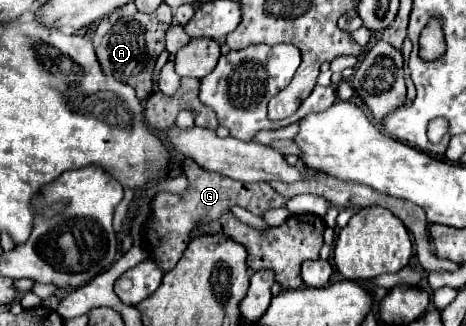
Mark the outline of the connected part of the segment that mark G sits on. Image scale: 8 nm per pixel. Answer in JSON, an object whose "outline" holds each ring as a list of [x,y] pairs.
{"outline":[[[188,159],[184,161],[184,176],[188,178],[188,188],[184,192],[180,192],[180,194],[158,192],[154,196],[152,218],[148,220],[148,226],[146,226],[148,228],[148,240],[146,240],[148,250],[164,272],[172,270],[176,266],[176,262],[180,260],[182,252],[186,250],[190,232],[202,222],[220,218],[224,212],[228,212],[230,206],[234,206],[234,204],[242,206],[258,216],[262,216],[268,208],[286,206],[286,198],[280,196],[278,192],[274,192],[268,182],[254,182],[254,184],[238,182],[238,180],[226,178],[222,174],[202,170],[194,162],[188,162]]]}

